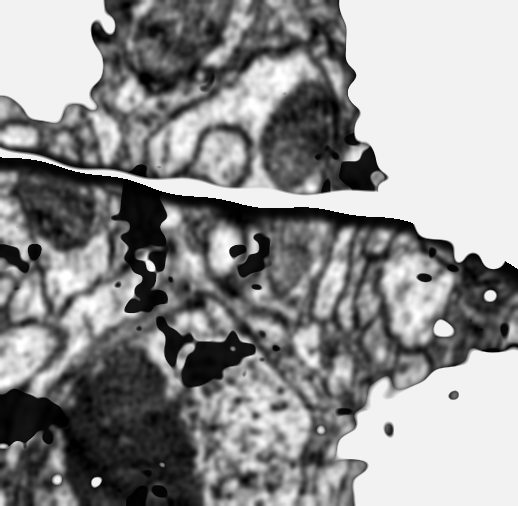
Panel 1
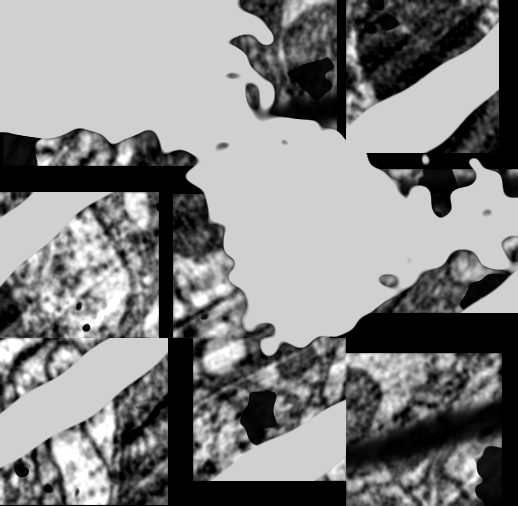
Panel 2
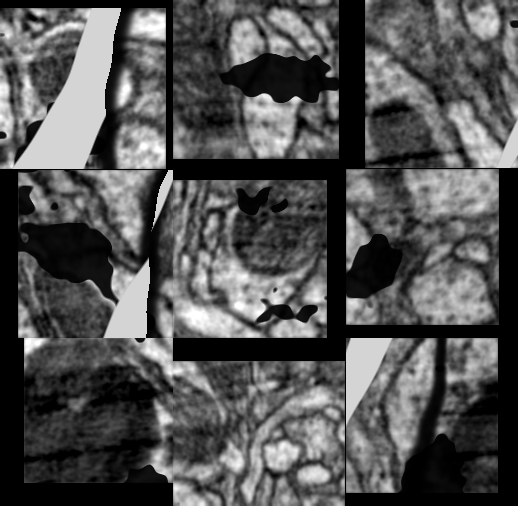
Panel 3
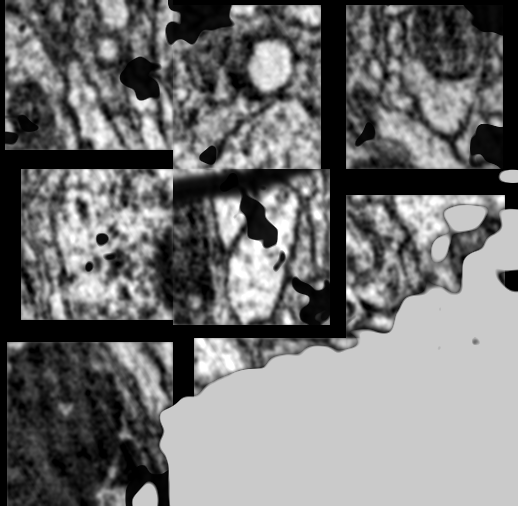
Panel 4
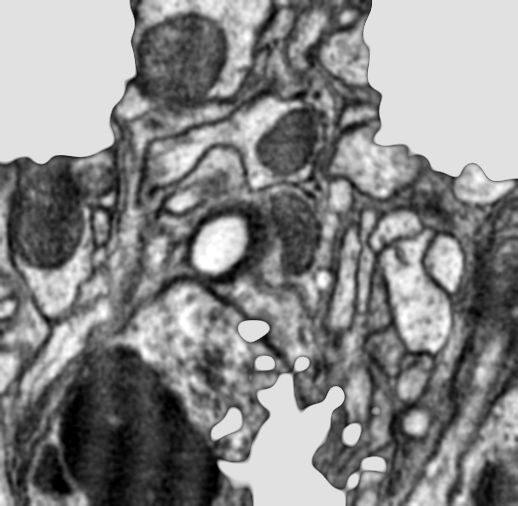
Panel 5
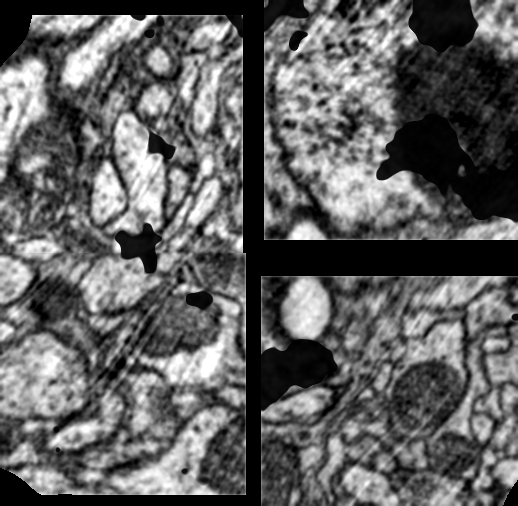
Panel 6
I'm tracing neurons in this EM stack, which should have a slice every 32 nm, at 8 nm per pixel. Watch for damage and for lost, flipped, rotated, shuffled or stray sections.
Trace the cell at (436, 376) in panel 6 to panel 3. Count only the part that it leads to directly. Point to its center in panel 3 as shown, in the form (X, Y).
(274, 234)

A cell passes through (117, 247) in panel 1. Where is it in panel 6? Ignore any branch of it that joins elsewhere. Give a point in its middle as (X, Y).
(416, 324)

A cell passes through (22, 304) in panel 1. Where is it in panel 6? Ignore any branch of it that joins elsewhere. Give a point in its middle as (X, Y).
(487, 308)

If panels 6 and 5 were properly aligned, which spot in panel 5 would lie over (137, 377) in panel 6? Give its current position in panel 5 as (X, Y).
(295, 92)

